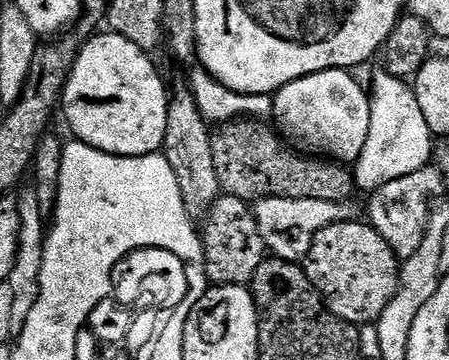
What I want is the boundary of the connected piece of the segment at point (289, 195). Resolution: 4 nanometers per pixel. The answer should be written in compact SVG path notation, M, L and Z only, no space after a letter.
M235 119L223 124L222 129L212 136L212 155L216 163L216 179L220 179L222 193L238 196L240 200L257 203L275 197L276 199L328 199L329 201L348 201L356 193L351 170L345 164L329 159L315 159L295 151L282 140L281 136L262 119Z

